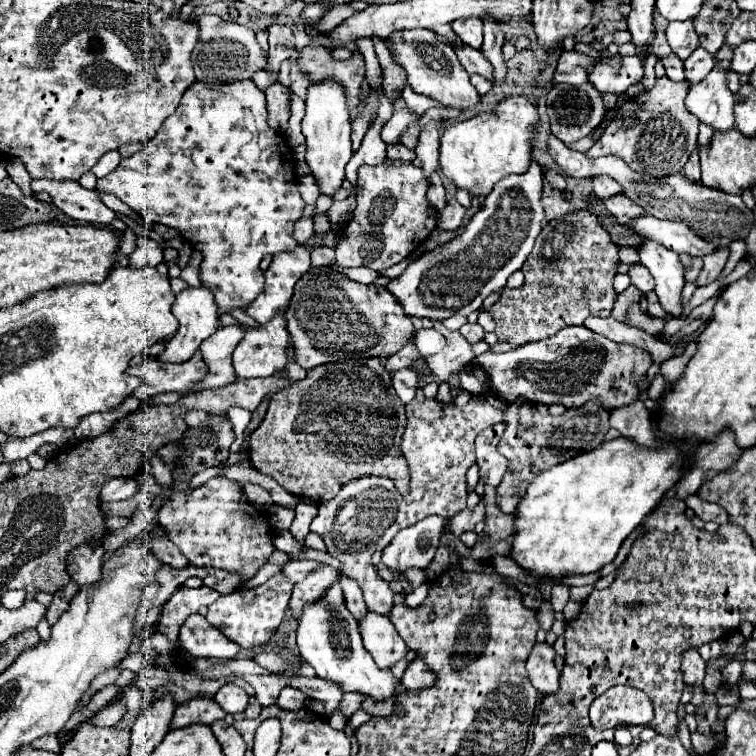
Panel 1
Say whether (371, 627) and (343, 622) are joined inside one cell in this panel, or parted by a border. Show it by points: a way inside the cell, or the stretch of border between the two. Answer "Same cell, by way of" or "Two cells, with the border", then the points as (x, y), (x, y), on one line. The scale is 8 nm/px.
Two cells, with the border (359, 621), (360, 633), (362, 633), (363, 644), (367, 652), (371, 654), (375, 664), (380, 669), (391, 669)

